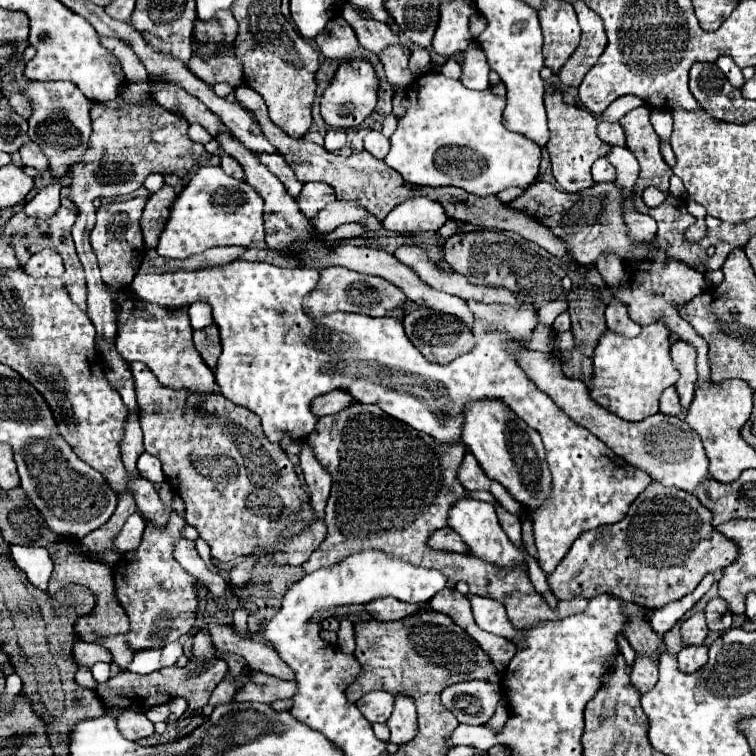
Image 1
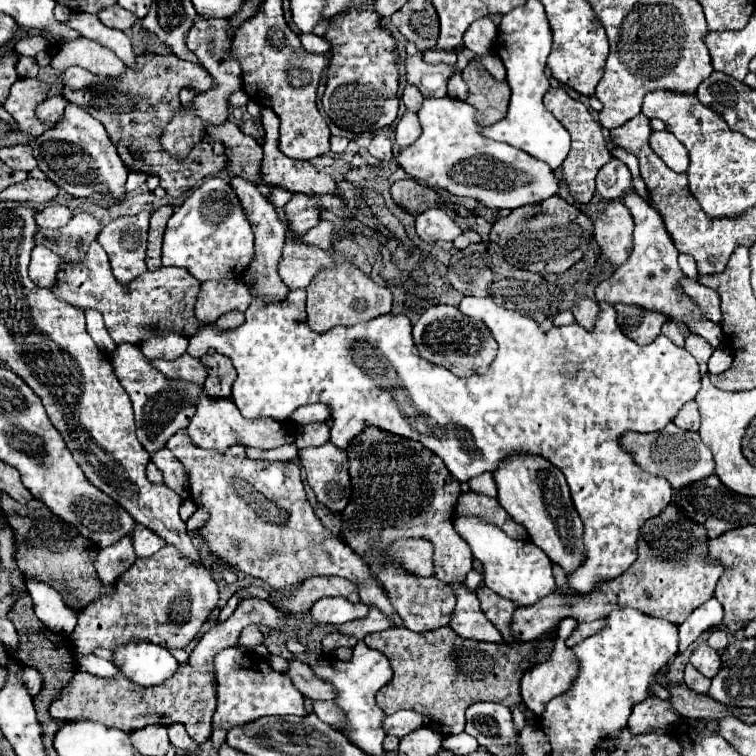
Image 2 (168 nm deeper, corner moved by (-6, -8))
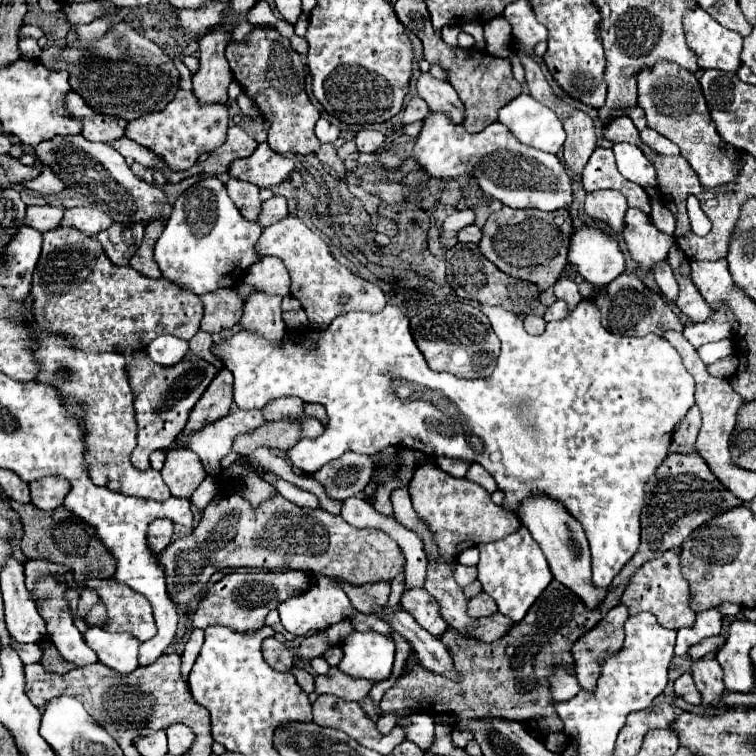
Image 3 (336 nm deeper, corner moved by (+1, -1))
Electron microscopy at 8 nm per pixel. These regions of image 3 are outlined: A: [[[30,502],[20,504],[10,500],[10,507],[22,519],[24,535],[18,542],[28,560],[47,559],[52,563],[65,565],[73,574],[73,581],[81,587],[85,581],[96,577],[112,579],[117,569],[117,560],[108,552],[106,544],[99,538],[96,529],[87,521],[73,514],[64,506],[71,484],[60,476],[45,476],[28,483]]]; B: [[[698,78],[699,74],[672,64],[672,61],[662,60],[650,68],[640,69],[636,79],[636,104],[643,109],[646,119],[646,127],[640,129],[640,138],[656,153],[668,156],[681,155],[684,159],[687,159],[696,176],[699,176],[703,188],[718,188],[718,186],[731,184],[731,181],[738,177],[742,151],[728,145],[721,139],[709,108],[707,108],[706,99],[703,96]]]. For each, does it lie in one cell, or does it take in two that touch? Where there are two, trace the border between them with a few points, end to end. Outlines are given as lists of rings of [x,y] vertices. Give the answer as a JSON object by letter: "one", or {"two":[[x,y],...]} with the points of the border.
{"A":{"two":[[30,502],[36,507],[45,510],[52,510],[57,506],[63,506]]},"B":{"two":[[646,126],[648,125],[666,136],[678,148],[680,154]]}}

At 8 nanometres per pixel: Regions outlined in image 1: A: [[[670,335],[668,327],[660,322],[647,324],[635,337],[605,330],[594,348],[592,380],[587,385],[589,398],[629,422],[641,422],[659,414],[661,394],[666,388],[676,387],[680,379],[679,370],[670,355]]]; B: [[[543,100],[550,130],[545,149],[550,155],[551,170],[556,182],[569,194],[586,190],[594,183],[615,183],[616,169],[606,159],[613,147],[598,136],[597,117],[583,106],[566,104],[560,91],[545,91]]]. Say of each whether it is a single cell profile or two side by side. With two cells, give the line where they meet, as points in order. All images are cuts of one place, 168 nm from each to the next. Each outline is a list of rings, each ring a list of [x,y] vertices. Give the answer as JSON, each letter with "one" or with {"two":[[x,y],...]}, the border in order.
{"A":"one","B":{"two":[[605,157],[600,157],[590,167],[590,175],[595,182]]}}

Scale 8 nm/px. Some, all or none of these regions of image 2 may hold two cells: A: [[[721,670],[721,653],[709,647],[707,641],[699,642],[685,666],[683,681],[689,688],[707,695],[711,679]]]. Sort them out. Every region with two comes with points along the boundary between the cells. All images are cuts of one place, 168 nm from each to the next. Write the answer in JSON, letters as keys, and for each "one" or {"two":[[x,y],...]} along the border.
{"A":{"two":[[688,663],[691,663],[710,679]]}}

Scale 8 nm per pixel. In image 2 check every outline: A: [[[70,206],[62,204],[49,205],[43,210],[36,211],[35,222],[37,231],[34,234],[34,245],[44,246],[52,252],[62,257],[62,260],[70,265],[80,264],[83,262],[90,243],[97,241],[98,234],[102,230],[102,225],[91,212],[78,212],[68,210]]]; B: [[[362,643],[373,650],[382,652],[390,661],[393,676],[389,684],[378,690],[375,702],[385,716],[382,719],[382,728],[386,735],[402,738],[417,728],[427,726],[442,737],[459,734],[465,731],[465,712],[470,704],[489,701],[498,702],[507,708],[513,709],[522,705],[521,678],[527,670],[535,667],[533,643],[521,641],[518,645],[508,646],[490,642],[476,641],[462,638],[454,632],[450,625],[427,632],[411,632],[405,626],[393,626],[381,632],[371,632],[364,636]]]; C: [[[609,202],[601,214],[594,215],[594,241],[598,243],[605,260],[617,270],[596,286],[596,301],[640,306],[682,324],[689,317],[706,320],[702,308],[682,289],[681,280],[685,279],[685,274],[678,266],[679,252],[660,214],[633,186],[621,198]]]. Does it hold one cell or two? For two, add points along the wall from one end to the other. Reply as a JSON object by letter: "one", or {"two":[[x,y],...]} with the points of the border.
{"A":{"two":[[73,212],[65,224],[60,227],[53,229],[37,227]]},"B":{"two":[[385,715],[401,708],[411,709],[422,716],[423,724]]},"C":{"two":[[618,200],[625,205],[629,212],[633,229],[632,247],[629,256],[617,269]]}}

